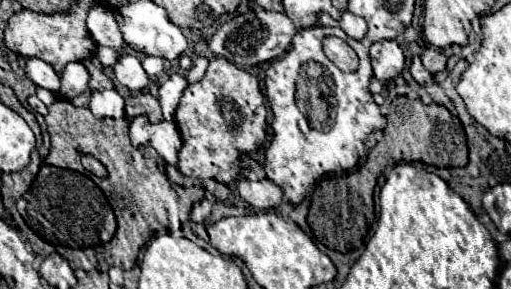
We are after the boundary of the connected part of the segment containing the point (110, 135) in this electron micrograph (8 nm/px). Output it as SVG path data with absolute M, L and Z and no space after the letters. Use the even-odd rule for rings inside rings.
M137 92L135 96L129 96L127 116L121 119L105 117L101 120L95 118L89 108L75 108L69 100L57 100L55 104L49 106L49 114L45 116L47 132L51 136L51 150L45 163L59 166L59 168L69 168L89 177L106 196L117 220L114 239L104 245L108 268L119 266L124 270L132 269L137 264L139 250L154 236L155 232L166 232L179 238L181 224L185 238L201 246L210 254L219 255L220 253L210 243L197 237L190 226L190 211L195 203L204 198L205 190L193 187L189 192L189 189L183 187L179 189L174 185L169 186L169 180L165 176L165 160L161 160L161 156L157 156L157 152L148 144L137 148L131 144L129 118L141 114L147 114L153 123L163 120L159 100L153 98L149 92ZM81 152L93 154L97 160L101 160L103 166L107 168L108 176L102 180L87 171L79 160Z

